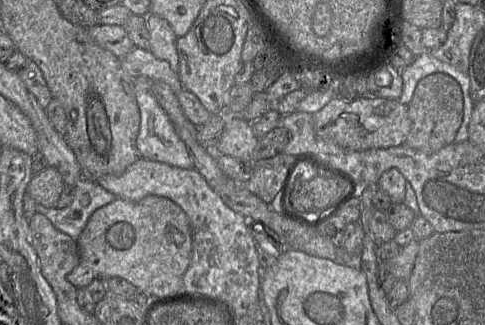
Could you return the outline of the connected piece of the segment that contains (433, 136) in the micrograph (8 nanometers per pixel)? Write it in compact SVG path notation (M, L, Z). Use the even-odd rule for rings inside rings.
M433 73L422 78L408 104L411 130L405 144L417 151L432 154L454 143L464 116L463 94L460 85L444 73Z

